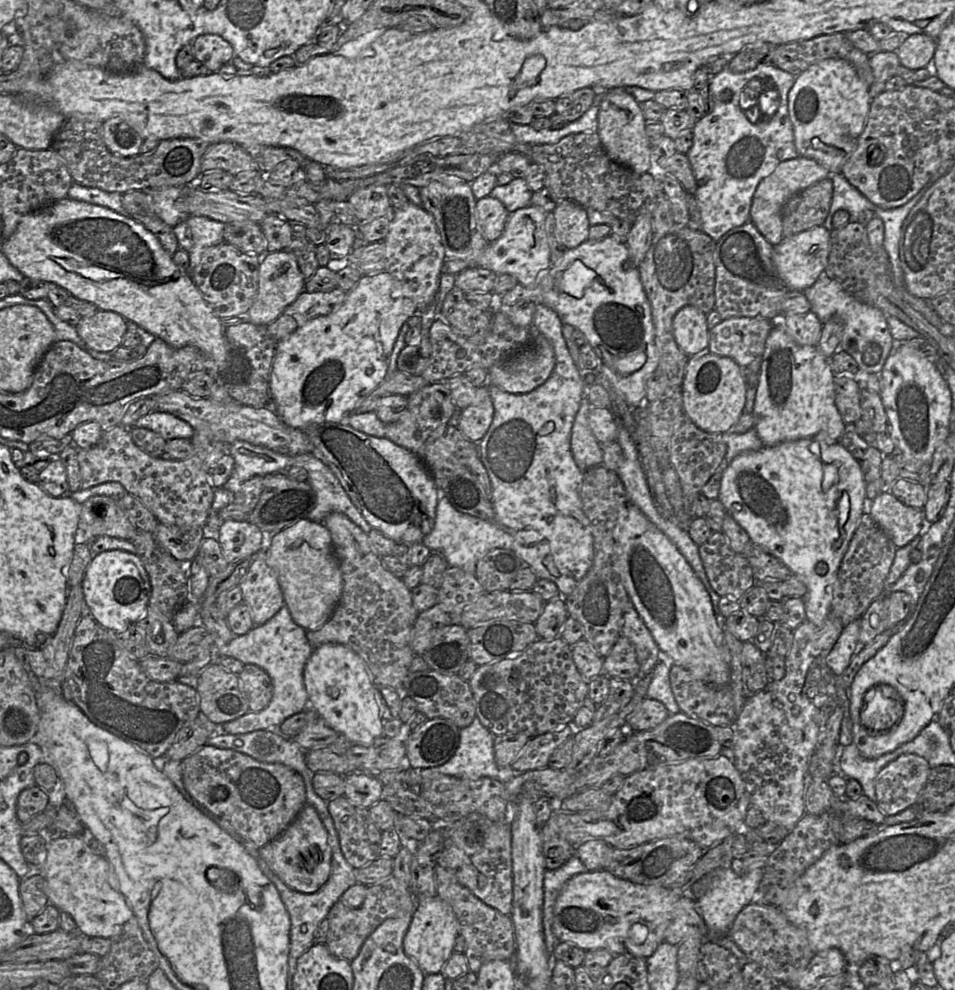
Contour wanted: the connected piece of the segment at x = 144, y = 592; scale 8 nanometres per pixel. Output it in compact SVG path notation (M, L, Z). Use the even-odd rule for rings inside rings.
M113 549L94 555L82 580L82 592L90 615L109 631L124 631L135 624L149 605L151 585L148 574L136 554Z

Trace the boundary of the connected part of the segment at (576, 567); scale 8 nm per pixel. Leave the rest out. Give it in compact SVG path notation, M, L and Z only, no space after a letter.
M536 304L533 328L551 343L555 354L555 367L549 378L533 391L511 394L490 385L489 396L494 413L491 425L479 441L480 460L490 479L491 503L495 510L493 522L482 520L456 510L443 492L439 491L435 524L422 543L429 550L443 553L449 566L476 575L477 562L496 548L512 550L534 571L538 579L555 583L566 600L592 566L594 538L592 526L584 514L580 499L580 487L584 472L576 465L571 452L572 426L580 408L584 378L575 366L562 334L562 321L549 307Z

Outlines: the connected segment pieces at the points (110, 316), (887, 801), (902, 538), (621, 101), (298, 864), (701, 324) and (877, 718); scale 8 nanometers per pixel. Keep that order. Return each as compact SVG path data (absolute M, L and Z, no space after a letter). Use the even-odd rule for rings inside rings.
M98 310L91 316L82 317L75 328L87 346L100 352L113 352L122 345L127 332L126 319L107 310Z
M902 754L889 762L875 779L876 804L887 816L911 807L930 774L928 762L916 754Z
M881 492L869 501L867 510L897 548L909 544L922 528L923 509L903 504L890 492Z
M613 88L606 92L599 106L597 134L611 160L637 174L644 174L653 167L645 125L646 120L640 104L632 95L625 92L624 88Z
M308 804L277 838L259 849L259 855L286 886L305 894L317 892L331 872L327 831L316 809Z
M684 306L675 314L672 331L677 345L688 356L708 348L706 314L694 306Z
M878 685L869 689L863 698L861 722L874 732L891 729L903 713L898 693L890 692L890 686ZM897 696L897 698L895 697Z

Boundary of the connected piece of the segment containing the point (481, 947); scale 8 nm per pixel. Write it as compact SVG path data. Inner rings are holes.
M440 864L434 866L434 872L437 896L452 908L458 922L459 934L465 938L464 954L469 970L477 973L485 962L492 960L513 961L516 954L516 938L511 916L485 904L463 886L451 871Z

